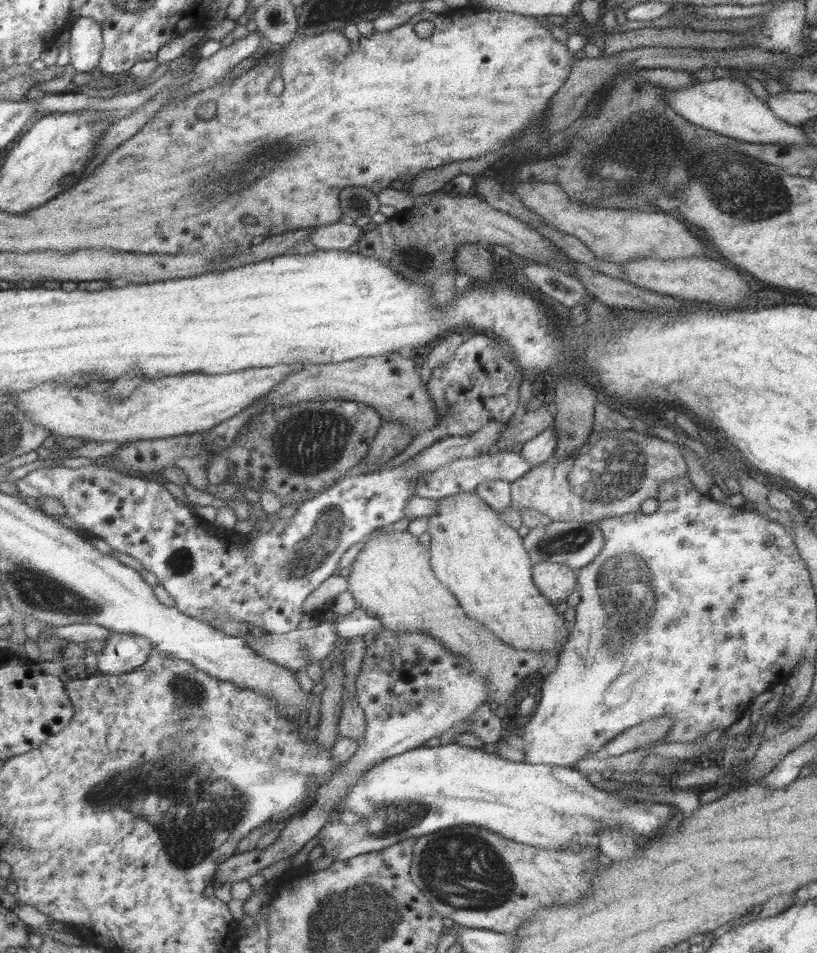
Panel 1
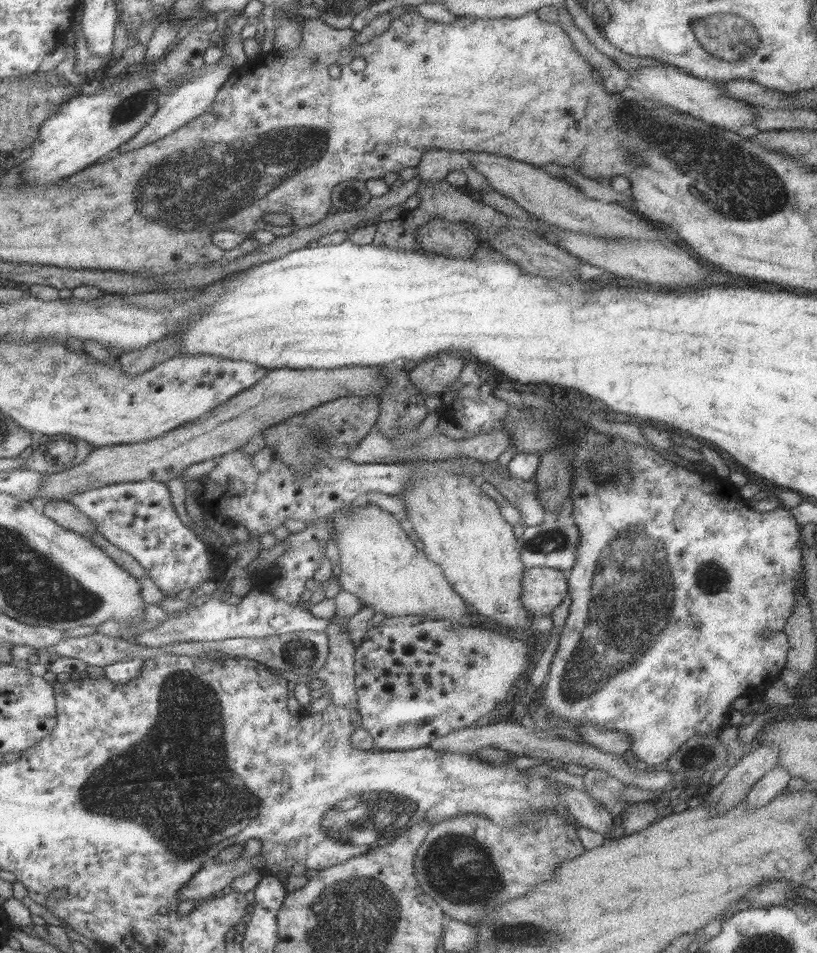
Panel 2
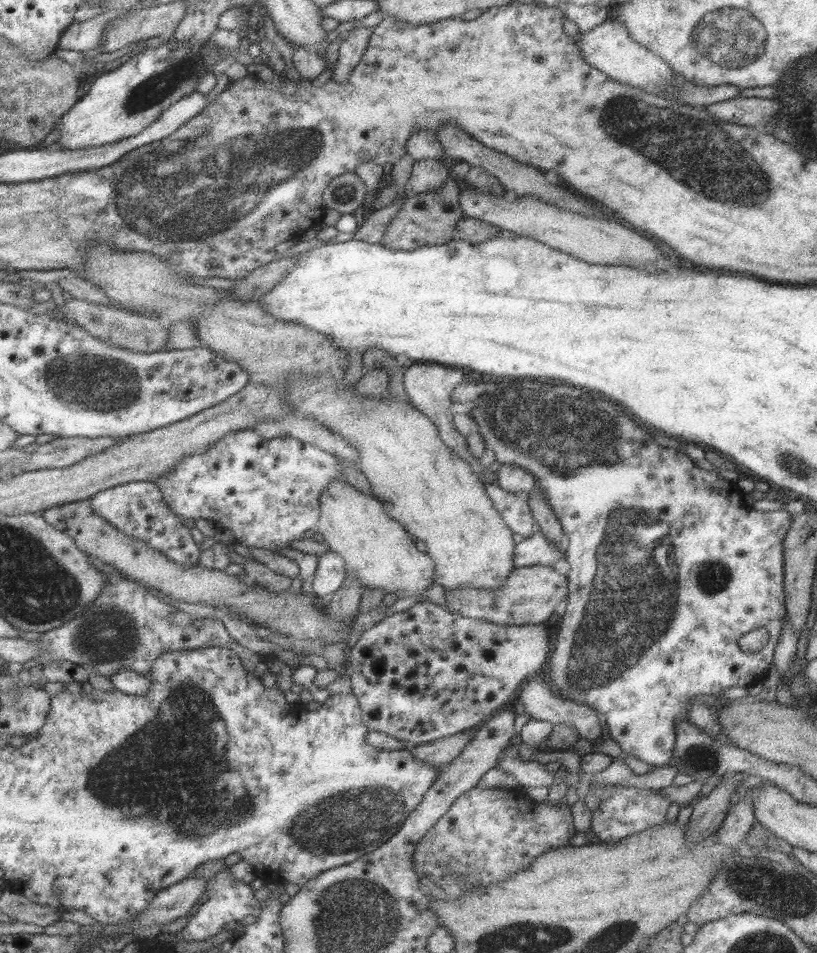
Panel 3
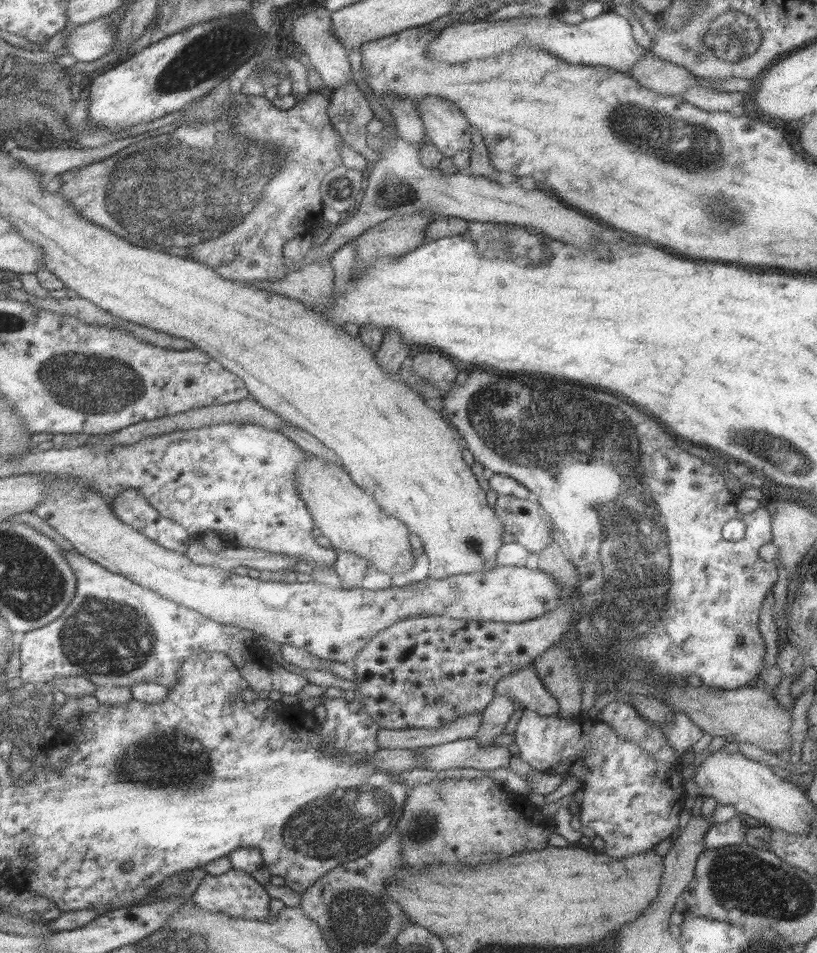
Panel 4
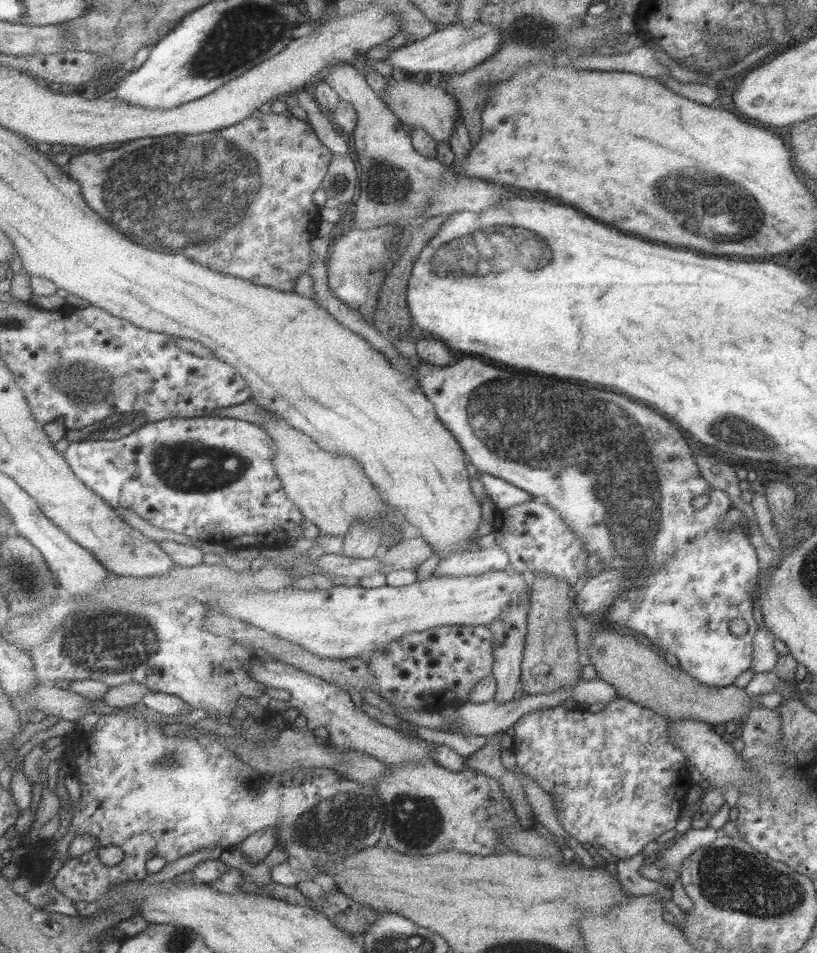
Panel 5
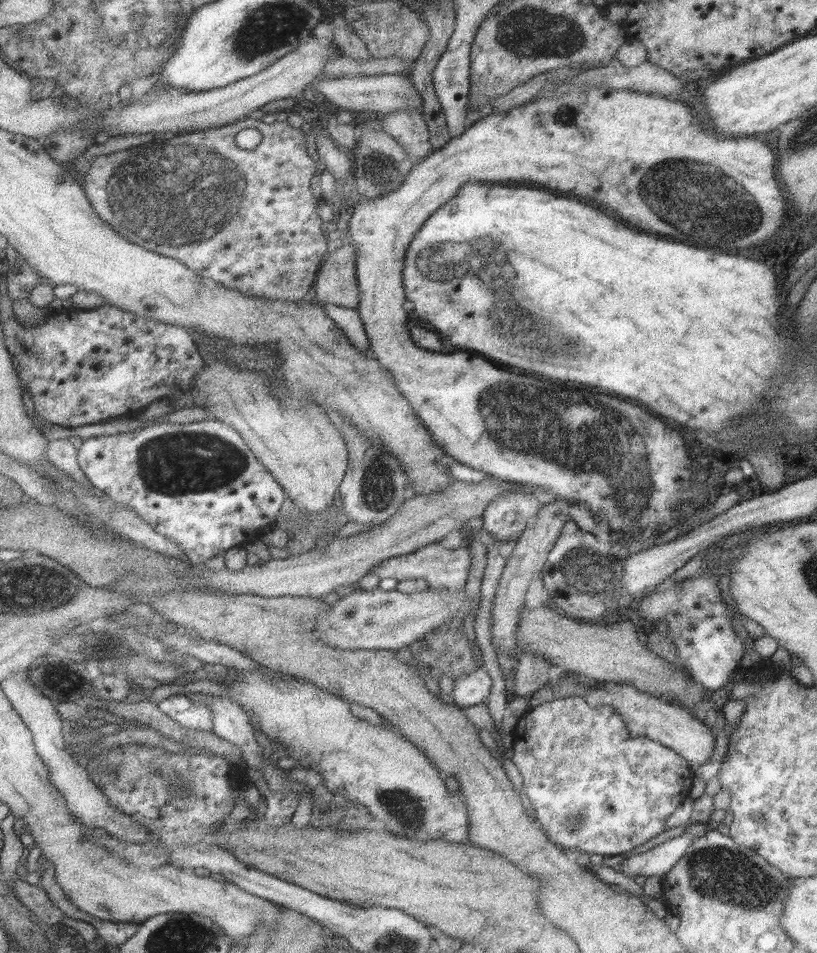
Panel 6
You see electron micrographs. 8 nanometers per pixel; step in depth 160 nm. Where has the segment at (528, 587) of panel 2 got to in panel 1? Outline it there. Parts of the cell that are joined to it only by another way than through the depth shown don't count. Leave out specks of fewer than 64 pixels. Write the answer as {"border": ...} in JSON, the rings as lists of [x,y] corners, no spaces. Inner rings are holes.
{"border":[[[539,562],[531,568],[530,577],[535,589],[549,601],[549,605],[560,604],[576,591],[577,578],[565,564]]]}

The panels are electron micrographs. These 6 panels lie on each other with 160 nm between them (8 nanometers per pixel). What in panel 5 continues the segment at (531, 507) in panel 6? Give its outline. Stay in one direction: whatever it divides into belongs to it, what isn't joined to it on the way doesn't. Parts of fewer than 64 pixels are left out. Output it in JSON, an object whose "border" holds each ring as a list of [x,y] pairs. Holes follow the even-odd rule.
{"border":[[[476,471],[477,480],[481,482],[484,494],[494,504],[495,510],[505,510],[518,504],[523,504],[533,498],[528,492],[513,486],[510,482],[505,482],[501,478]]]}

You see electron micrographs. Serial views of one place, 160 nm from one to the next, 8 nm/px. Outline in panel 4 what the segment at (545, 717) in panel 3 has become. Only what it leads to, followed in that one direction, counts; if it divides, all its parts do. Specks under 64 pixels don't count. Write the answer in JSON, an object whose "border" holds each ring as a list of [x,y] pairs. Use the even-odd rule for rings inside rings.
{"border":[[[531,665],[521,666],[517,672],[509,672],[496,680],[495,695],[510,696],[521,708],[537,711],[542,715],[556,715],[558,702],[545,690]]]}

